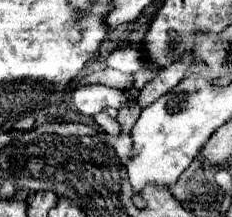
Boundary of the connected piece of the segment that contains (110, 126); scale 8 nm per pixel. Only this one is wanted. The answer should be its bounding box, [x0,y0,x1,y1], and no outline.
[94,113,120,135]

